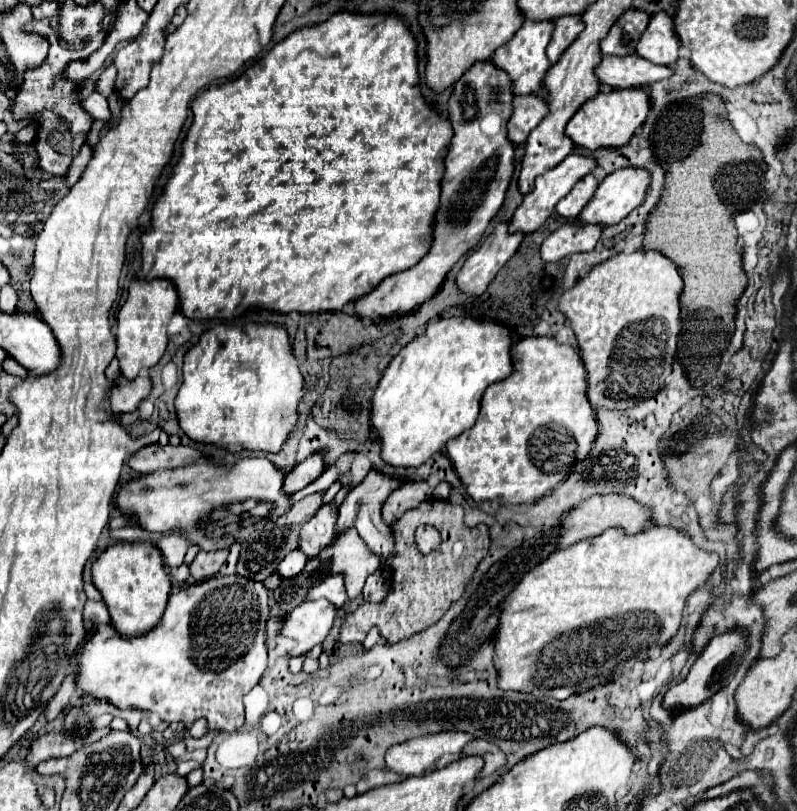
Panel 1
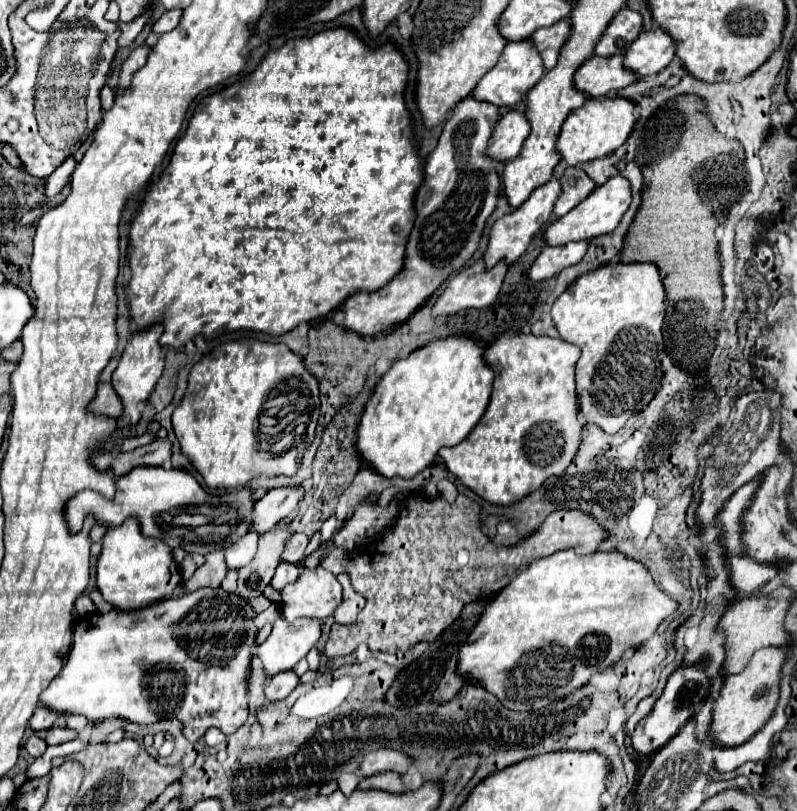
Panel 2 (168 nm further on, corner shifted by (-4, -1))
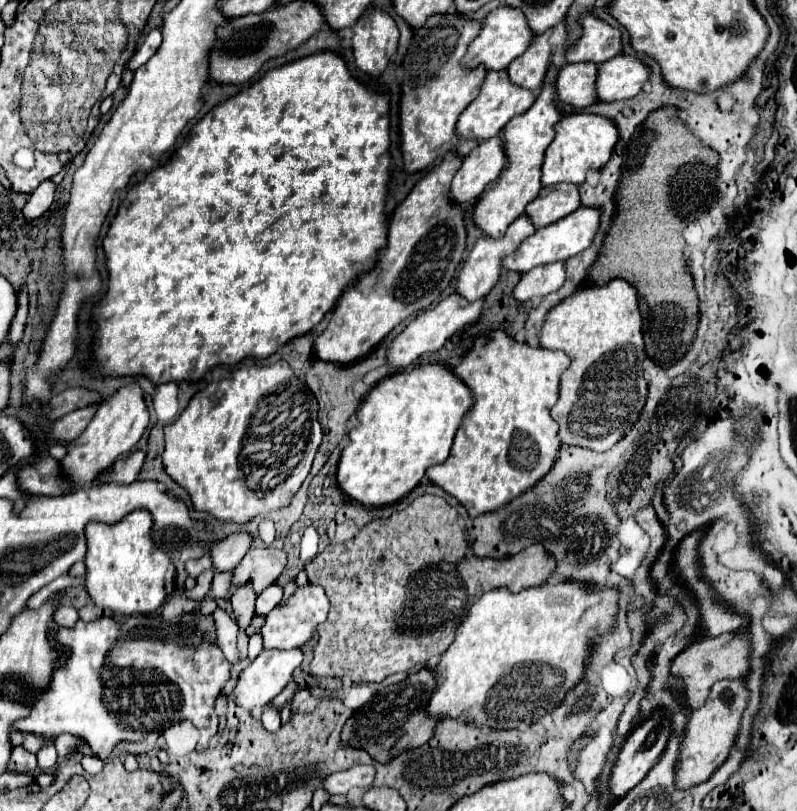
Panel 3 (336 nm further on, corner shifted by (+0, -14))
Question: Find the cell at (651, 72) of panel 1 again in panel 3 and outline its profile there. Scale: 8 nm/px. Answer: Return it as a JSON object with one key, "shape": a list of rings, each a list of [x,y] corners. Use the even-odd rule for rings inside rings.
{"shape":[[[565,63],[557,75],[559,101],[585,109],[597,103],[597,65],[593,63]]]}

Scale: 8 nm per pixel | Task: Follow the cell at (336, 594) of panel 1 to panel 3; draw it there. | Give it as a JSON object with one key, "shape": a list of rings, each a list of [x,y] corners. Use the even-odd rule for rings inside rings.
{"shape":[[[305,583],[299,587],[283,605],[277,605],[265,619],[265,625],[261,629],[263,633],[263,647],[265,649],[293,649],[293,647],[303,647],[317,631],[321,623],[325,623],[327,613],[329,613],[329,599],[327,593],[321,585],[315,583]]]}

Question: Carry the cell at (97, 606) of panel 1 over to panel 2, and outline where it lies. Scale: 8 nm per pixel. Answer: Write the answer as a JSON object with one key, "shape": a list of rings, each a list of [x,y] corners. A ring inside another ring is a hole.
{"shape":[[[79,596],[79,598],[75,600],[75,610],[77,610],[79,616],[85,616],[85,614],[95,612],[95,604],[91,602],[89,596]]]}

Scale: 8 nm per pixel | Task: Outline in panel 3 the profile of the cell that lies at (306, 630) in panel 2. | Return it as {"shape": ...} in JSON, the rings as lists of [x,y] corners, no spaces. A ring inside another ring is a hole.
{"shape":[[[297,647],[297,649],[291,649],[291,651],[273,651],[273,649],[263,649],[257,659],[247,667],[243,669],[239,681],[237,681],[237,687],[233,689],[233,695],[235,695],[235,703],[245,707],[245,709],[259,709],[263,705],[267,705],[273,697],[277,697],[285,685],[291,681],[293,677],[293,671],[301,665],[303,661],[303,651]]]}

